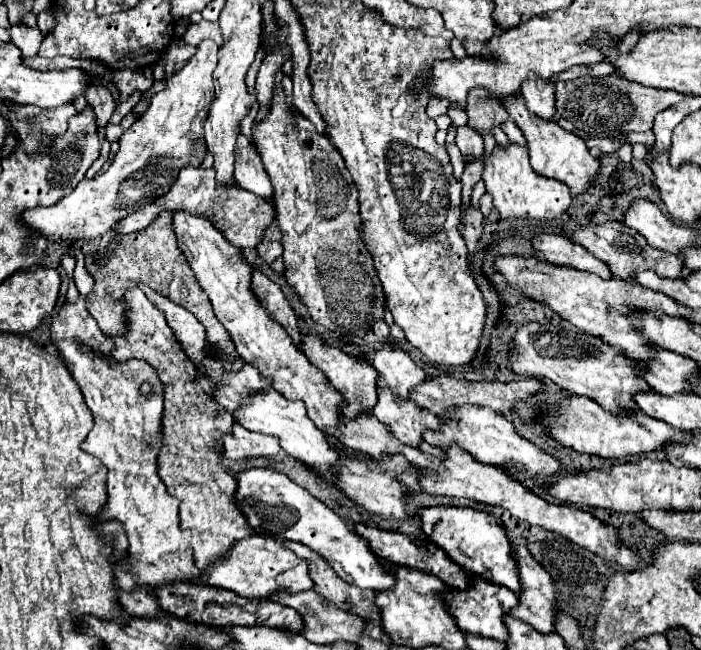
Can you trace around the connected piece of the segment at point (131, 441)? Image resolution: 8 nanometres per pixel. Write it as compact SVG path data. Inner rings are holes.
M61 340L57 342L57 348L61 350L61 354L65 356L65 362L71 366L71 374L75 378L75 382L81 386L81 392L85 396L85 402L89 406L89 410L93 412L93 418L95 418L95 426L93 430L89 432L89 436L85 438L83 442L83 450L89 452L91 456L97 456L109 470L107 474L107 508L105 508L105 514L103 516L111 516L119 522L123 522L123 528L127 532L127 538L129 538L129 552L131 552L131 564L135 566L135 572L123 572L123 568L119 568L119 588L133 594L137 588L157 588L157 586L165 586L165 584L175 584L175 582L197 582L199 578L199 568L195 568L195 560L193 560L193 548L191 548L191 532L187 530L181 530L179 526L179 500L175 496L171 496L163 484L163 480L159 478L157 474L157 450L159 450L159 416L163 412L163 382L159 380L157 372L149 368L149 364L145 360L127 360L127 362L115 362L115 364L107 364L105 358L97 358L95 354L87 352L79 352L79 346L73 342L73 340Z

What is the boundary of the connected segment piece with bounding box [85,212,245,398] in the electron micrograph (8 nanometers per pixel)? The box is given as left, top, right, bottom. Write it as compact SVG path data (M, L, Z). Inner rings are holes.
M163 212L143 232L123 236L119 246L115 248L115 252L111 256L107 256L107 254L87 256L85 268L95 278L95 288L87 296L87 308L91 308L91 314L95 316L103 334L107 334L107 336L127 334L129 312L127 312L127 304L125 304L123 296L129 288L137 288L139 284L145 284L145 286L153 288L155 292L159 292L161 296L165 296L165 298L173 300L175 304L187 308L193 316L197 316L199 322L207 328L207 348L213 348L213 352L223 354L223 358L219 358L219 360L215 356L203 356L205 358L203 360L205 370L197 372L199 384L203 386L203 390L211 398L215 396L215 388L225 380L227 372L239 372L239 368L243 368L245 360L235 350L235 344L233 344L229 332L215 318L205 290L199 286L193 270L189 268L183 252L177 246L177 236L175 236L175 230L173 230L173 214L171 212L169 214Z

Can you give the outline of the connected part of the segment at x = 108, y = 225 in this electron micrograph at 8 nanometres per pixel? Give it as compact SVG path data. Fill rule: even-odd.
M203 40L197 46L197 52L187 60L187 64L167 80L167 88L151 96L149 110L139 120L135 120L135 124L119 138L119 152L113 156L111 166L103 174L95 176L93 180L83 178L73 188L73 192L63 196L57 204L25 210L21 214L23 224L27 228L39 232L45 238L63 236L61 240L69 240L69 242L95 240L95 238L105 236L109 230L113 230L117 220L127 218L129 214L137 212L141 206L151 204L157 198L145 182L161 182L161 196L163 196L171 190L171 184L175 184L175 176L179 174L181 168L199 166L203 162L205 154L207 154L207 144L205 144L205 138L203 138L203 124L207 120L207 112L209 112L209 106L211 106L211 100L213 100L211 74L217 68L217 52L219 52L219 46L215 42Z

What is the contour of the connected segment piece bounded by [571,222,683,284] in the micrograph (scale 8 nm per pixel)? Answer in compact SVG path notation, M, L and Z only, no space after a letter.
M603 222L597 226L579 228L577 232L571 234L571 240L581 244L583 248L587 248L593 256L603 260L615 276L619 276L631 284L637 284L635 276L647 268L655 270L655 274L661 278L681 278L683 276L683 266L675 256L671 256L669 252L657 250L657 248L651 248L647 244L647 240L643 236L639 236L639 232L635 232L633 228L627 228L623 222Z

